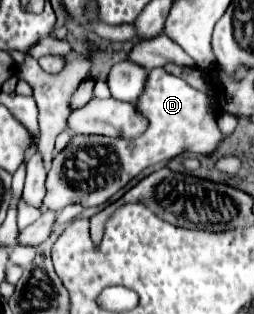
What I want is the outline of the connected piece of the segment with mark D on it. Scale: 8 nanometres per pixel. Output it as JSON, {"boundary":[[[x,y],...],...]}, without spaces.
{"boundary":[[[152,69],[148,73],[144,91],[136,101],[136,109],[148,119],[148,127],[140,137],[124,139],[104,135],[74,135],[72,141],[54,155],[46,177],[46,197],[42,201],[48,209],[60,211],[70,203],[78,203],[82,207],[104,205],[142,169],[166,163],[184,151],[202,155],[212,153],[214,147],[224,139],[216,127],[216,115],[208,109],[206,95],[190,87],[186,81],[172,77],[164,69]]]}

